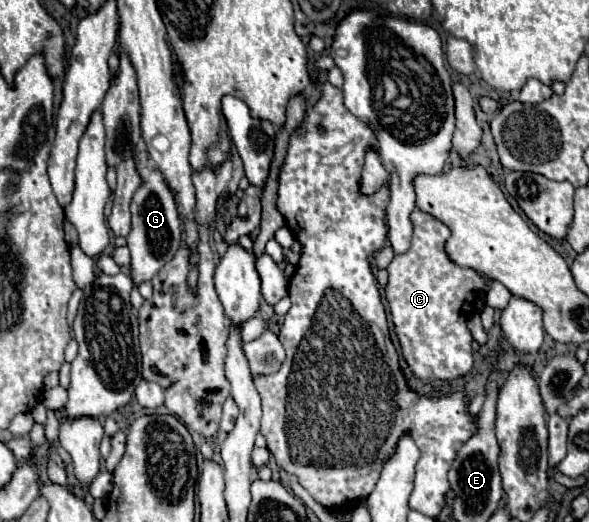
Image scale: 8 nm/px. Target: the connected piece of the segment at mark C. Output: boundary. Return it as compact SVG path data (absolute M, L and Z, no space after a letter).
M418 208L412 214L412 222L414 222L414 238L412 238L410 250L406 254L394 256L392 264L388 266L390 280L386 286L386 298L390 304L392 322L394 322L404 358L418 378L422 378L424 382L440 380L440 378L452 380L452 378L468 374L474 362L472 336L466 326L466 312L472 312L474 296L476 292L484 288L484 278L476 270L460 268L454 262L450 262L446 252L442 250L446 238L450 238L450 230L442 226L442 222L438 222L436 218L430 218L430 214L422 214Z

